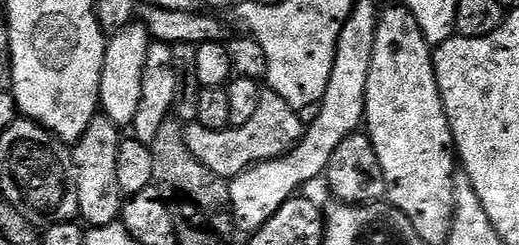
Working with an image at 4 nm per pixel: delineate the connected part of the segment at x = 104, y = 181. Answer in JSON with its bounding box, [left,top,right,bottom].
[71,114,126,229]

